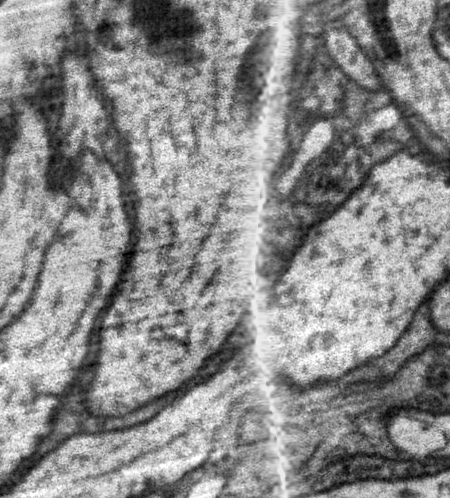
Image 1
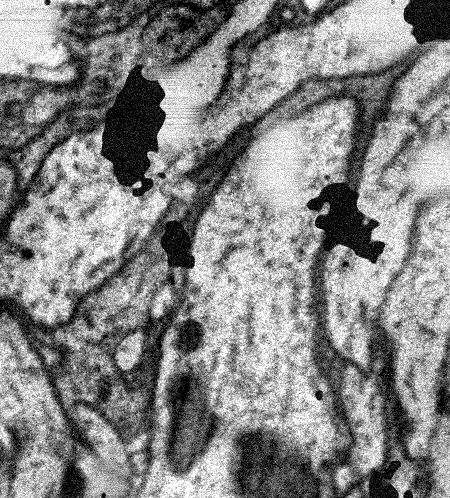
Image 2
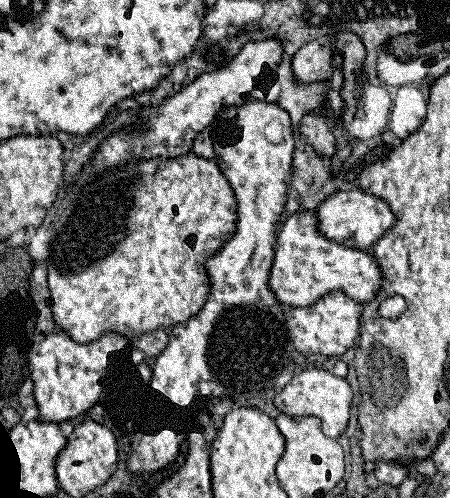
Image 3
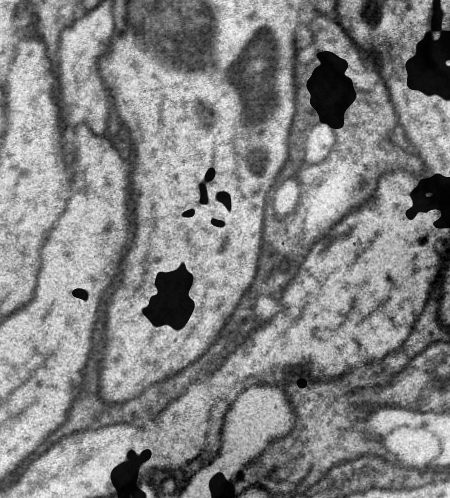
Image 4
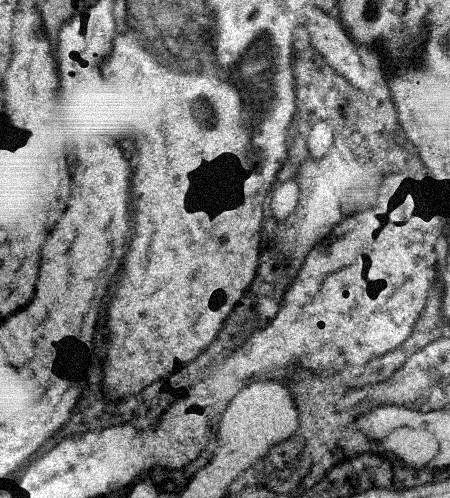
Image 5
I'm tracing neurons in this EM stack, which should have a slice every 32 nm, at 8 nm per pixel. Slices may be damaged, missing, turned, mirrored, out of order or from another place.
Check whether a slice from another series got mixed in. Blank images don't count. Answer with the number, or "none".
3

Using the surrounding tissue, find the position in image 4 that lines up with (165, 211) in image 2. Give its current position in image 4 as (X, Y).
(286, 286)

